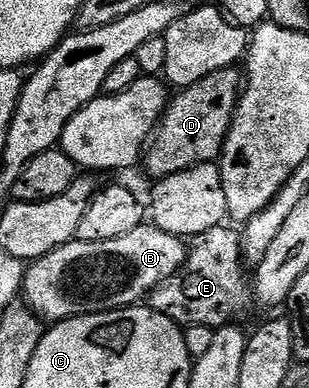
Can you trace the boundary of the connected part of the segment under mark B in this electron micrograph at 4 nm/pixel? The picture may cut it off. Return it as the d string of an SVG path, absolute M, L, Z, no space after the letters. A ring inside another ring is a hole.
M143 223L120 239L103 241L73 240L56 251L44 255L39 261L29 262L24 273L24 301L39 317L50 323L67 321L73 317L83 317L89 313L103 313L113 309L127 309L149 298L157 285L162 285L169 277L182 270L186 261L188 245L181 237L162 231L153 223Z

